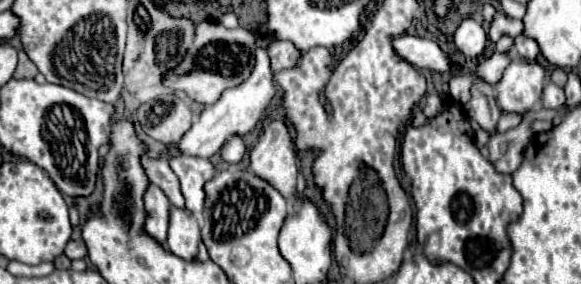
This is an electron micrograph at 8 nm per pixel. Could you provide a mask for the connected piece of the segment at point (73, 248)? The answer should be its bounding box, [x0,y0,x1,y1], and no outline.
[65,239,87,259]

